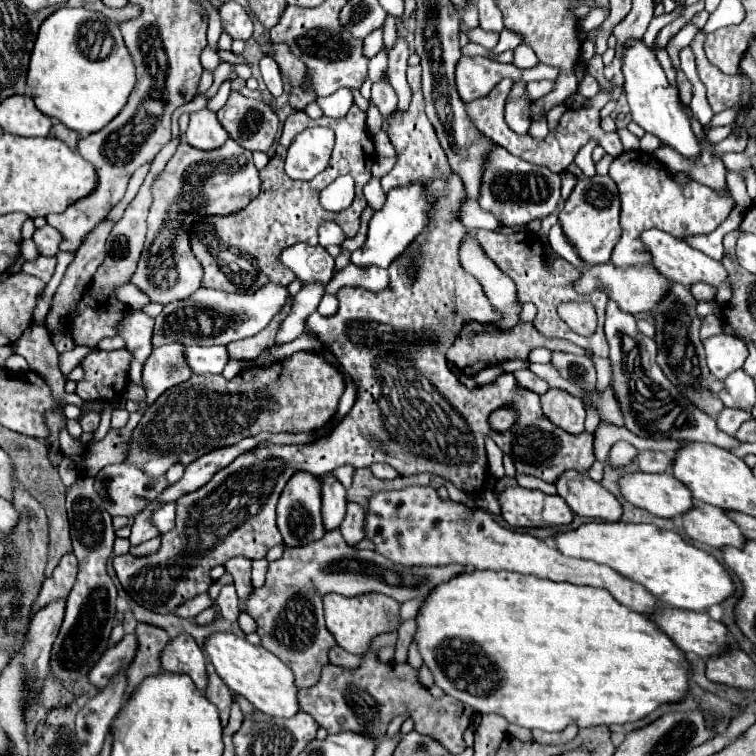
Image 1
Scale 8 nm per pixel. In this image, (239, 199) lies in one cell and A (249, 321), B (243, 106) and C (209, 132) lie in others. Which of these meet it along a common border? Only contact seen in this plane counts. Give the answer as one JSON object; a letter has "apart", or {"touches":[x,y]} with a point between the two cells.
{"A":{"touches":[185,297]},"B":{"touches":[240,144]},"C":{"touches":[204,150]}}

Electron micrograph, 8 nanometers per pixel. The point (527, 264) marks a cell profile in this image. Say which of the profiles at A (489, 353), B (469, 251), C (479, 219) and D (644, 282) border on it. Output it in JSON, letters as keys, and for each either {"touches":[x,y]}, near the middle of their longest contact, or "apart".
{"A":{"touches":[559,338]},"B":{"touches":[499,269]},"C":{"touches":[486,229]},"D":{"touches":[590,292]}}

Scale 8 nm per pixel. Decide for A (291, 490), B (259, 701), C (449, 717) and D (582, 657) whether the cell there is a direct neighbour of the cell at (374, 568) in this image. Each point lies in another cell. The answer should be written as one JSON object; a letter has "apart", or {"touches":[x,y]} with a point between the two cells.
{"A":{"touches":[305,544]},"B":{"touches":[281,662]},"C":{"touches":[317,679]},"D":{"touches":[441,583]}}

